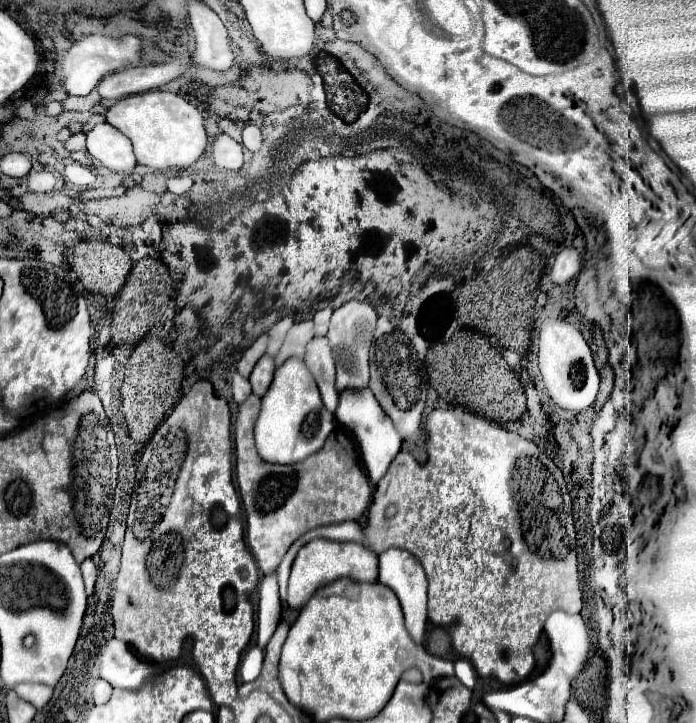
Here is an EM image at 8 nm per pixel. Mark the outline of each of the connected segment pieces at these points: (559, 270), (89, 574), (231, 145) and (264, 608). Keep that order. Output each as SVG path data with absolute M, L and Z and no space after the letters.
M564 248L562 252L558 252L552 264L550 280L554 284L568 284L578 272L580 272L580 254L574 248Z
M84 560L82 562L82 576L84 576L84 584L86 584L86 594L92 594L94 590L94 582L96 582L96 564L92 560Z
M218 136L212 142L212 158L216 166L226 168L226 170L240 170L244 164L242 146L228 136Z
M264 576L260 580L260 602L258 602L258 646L264 650L266 644L270 642L276 626L278 626L278 618L282 614L282 606L280 606L280 596L278 596L278 584L276 584L276 576Z

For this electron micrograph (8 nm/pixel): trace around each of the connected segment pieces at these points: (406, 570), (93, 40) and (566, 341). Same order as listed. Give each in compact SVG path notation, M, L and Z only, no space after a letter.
M388 548L378 558L380 558L380 576L378 576L378 580L394 590L394 594L398 596L398 600L402 604L404 618L406 618L406 628L408 628L410 636L414 638L416 644L422 644L424 628L426 628L426 588L428 588L422 564L408 550L402 550L402 548Z
M88 34L82 40L76 40L70 50L60 58L58 64L62 64L62 74L60 74L60 82L64 84L66 92L72 96L86 96L90 94L96 84L114 72L120 72L124 68L136 66L142 60L142 38L134 36L134 34L126 34L126 36L102 36L102 34Z
M546 320L542 324L538 366L540 366L540 374L550 398L560 408L570 410L570 412L582 412L594 404L598 386L600 386L600 376L592 362L590 346L586 344L582 332L576 326L564 320Z

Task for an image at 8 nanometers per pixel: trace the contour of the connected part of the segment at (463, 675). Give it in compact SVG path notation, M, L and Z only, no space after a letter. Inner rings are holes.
M458 660L456 664L456 676L466 688L474 688L476 684L476 670L468 660Z

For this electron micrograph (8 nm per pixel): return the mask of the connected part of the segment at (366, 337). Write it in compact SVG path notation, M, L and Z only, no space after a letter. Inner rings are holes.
M350 300L344 306L340 306L338 310L334 310L332 320L330 320L328 340L330 340L332 352L334 352L334 360L336 360L336 372L338 372L336 374L336 388L338 388L338 392L368 388L368 380L370 380L368 360L370 360L370 344L372 344L376 320L378 320L378 316L368 302Z

